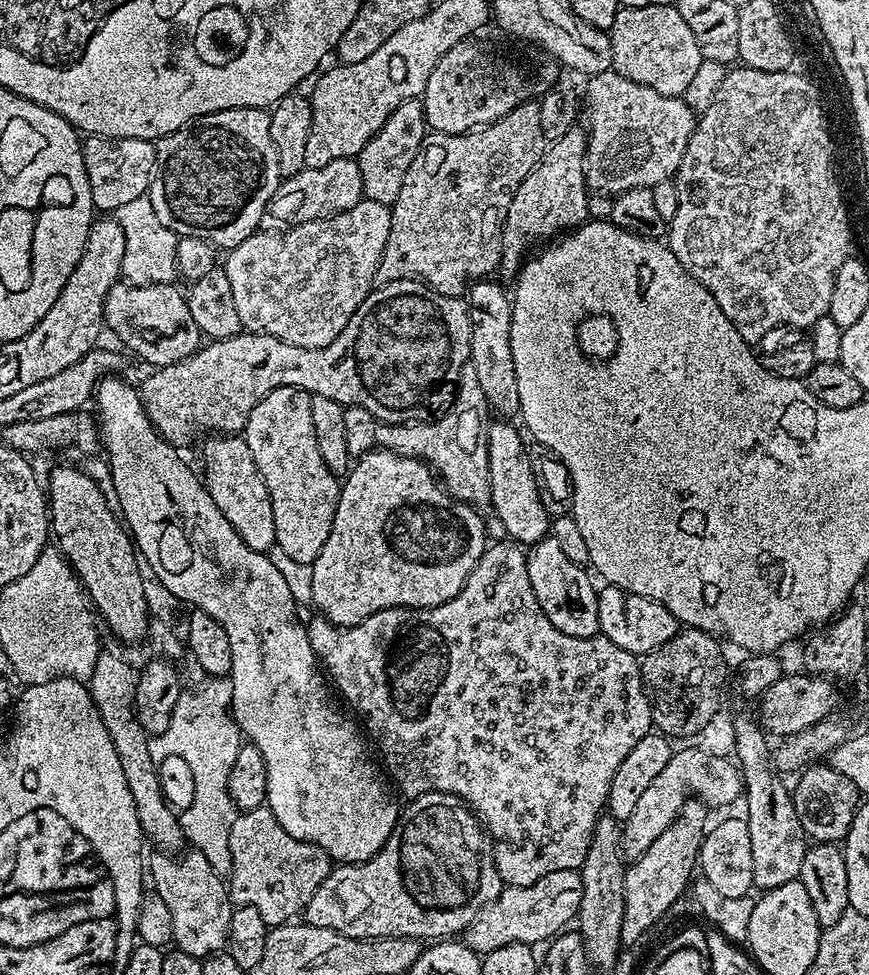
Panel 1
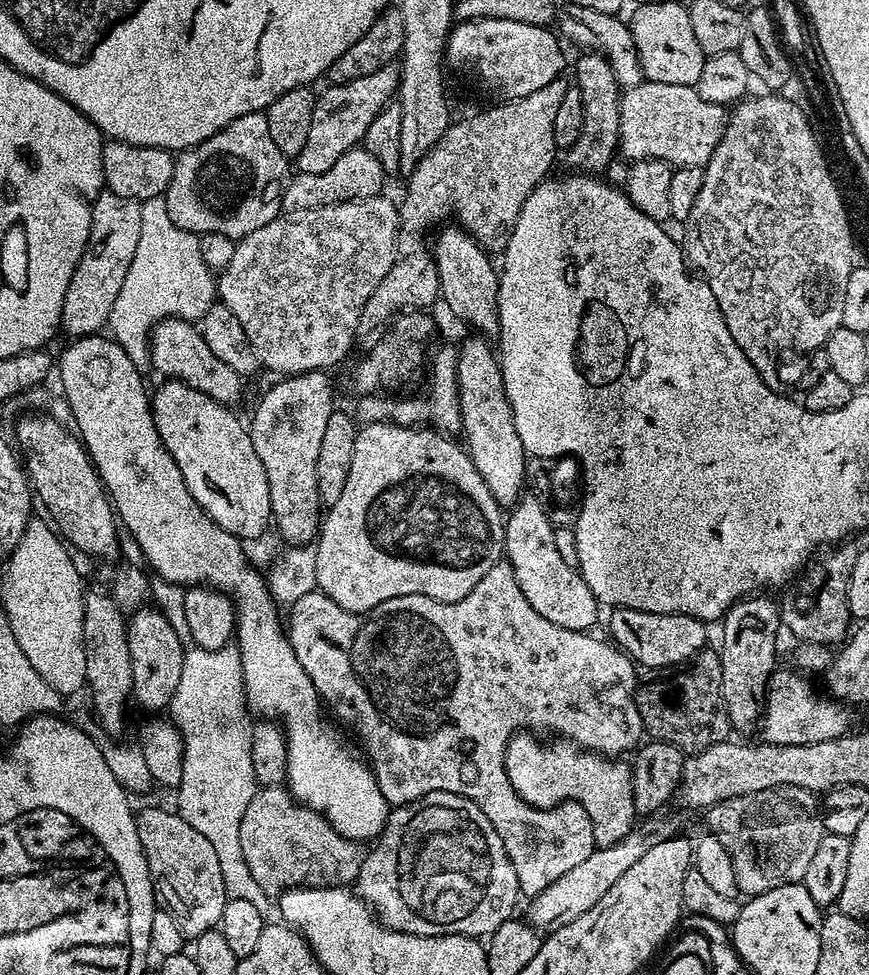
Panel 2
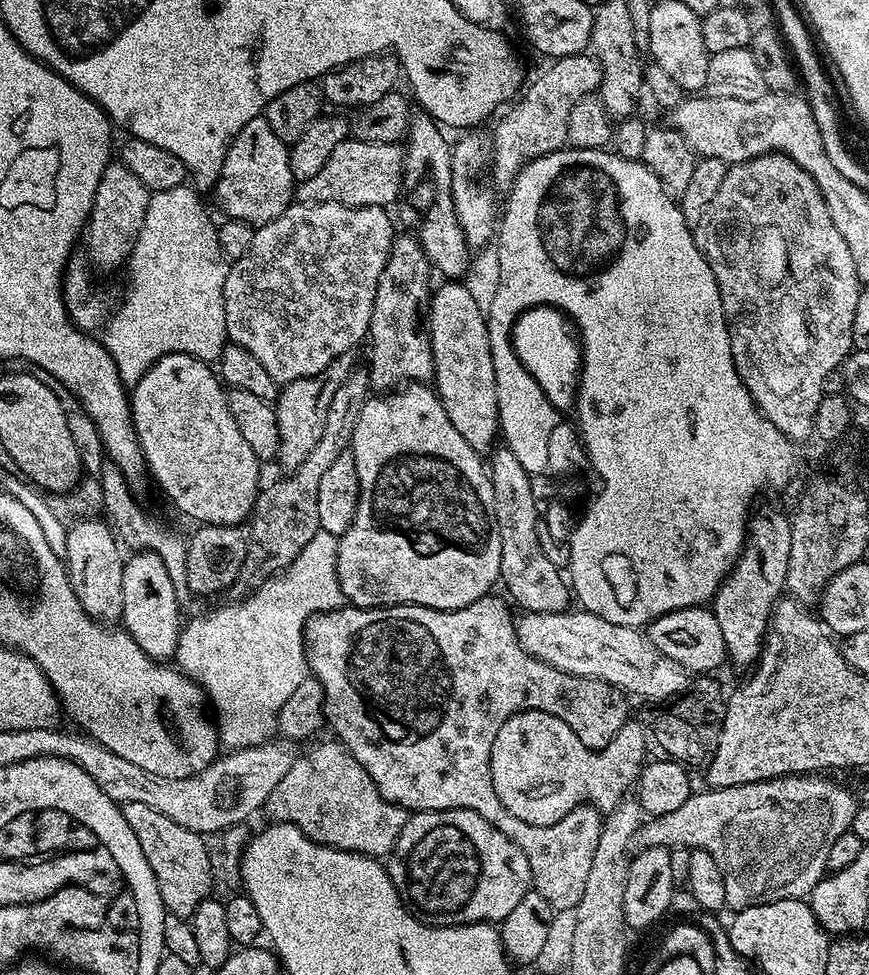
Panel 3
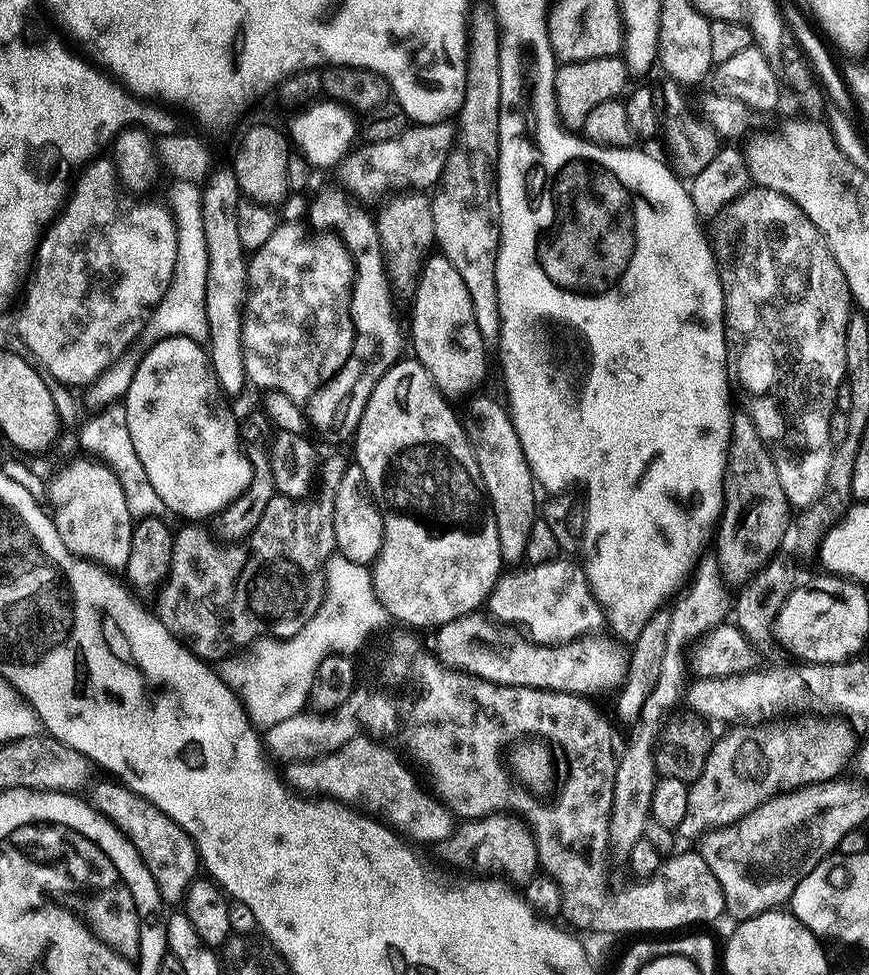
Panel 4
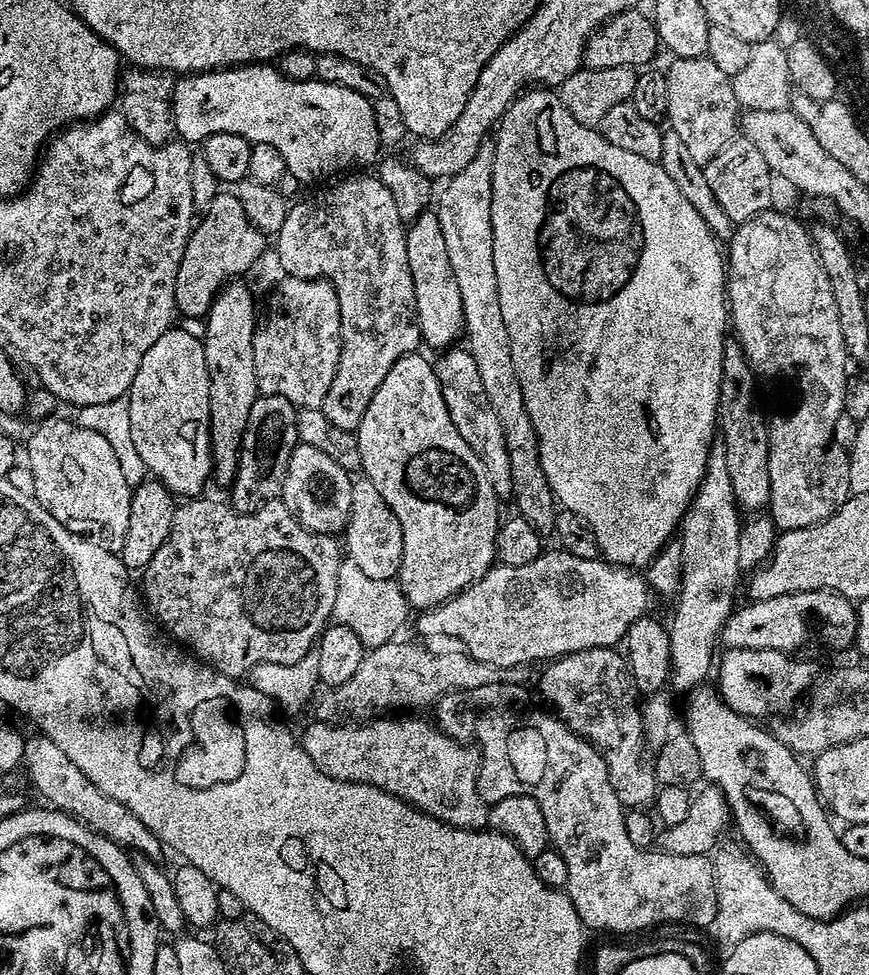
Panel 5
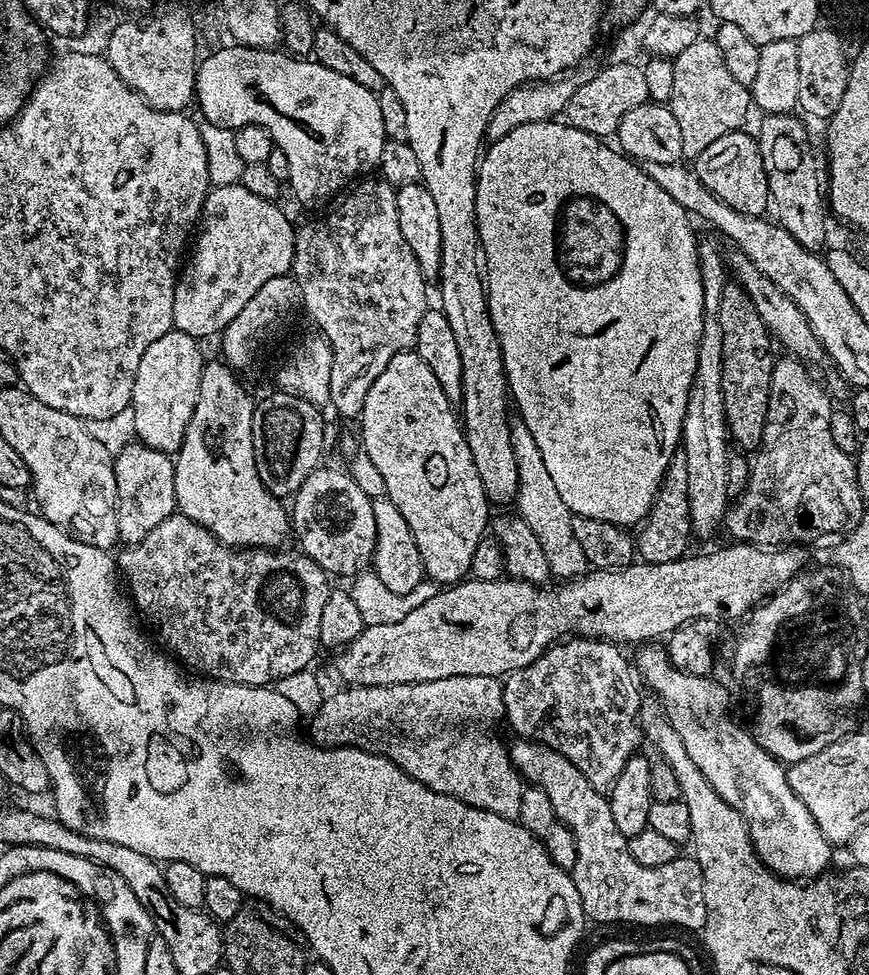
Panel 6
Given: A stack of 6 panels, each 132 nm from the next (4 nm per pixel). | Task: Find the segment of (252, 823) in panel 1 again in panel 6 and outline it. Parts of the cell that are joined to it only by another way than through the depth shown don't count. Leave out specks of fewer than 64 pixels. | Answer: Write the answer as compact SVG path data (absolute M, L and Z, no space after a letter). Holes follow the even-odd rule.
M455 676L421 684L387 684L369 688L344 686L341 689L333 696L325 695L321 699L320 709L310 718L310 739L313 744L376 752L379 756L390 758L390 762L430 790L458 798L478 810L519 821L526 781L512 765L509 745L504 745L496 729L496 719L500 720L504 711L504 685L497 677Z

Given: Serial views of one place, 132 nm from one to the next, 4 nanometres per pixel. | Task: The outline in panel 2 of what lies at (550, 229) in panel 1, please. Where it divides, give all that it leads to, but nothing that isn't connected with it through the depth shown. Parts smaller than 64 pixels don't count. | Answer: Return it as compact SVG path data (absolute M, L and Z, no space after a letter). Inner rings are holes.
M585 51L576 60L576 80L574 87L582 94L584 121L578 140L566 150L569 169L584 174L600 174L617 155L620 142L620 94L621 86L616 81L614 70L607 56L598 52Z

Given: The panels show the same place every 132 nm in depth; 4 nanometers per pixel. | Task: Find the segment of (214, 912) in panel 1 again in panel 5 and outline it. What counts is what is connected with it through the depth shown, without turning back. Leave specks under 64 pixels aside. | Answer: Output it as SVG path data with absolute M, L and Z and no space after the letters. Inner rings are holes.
M43 734L35 735L29 735L24 741L22 768L28 771L28 780L44 799L41 801L47 802L55 811L74 817L125 850L153 858L159 857L162 845L151 828L146 827L130 810L126 810L126 806L102 794L102 790L98 790L98 786L94 786L94 782L90 782L90 778L86 778L86 774L82 774L82 770L78 770L78 766L74 766L74 762L70 762L70 758L66 758L66 754L62 754L62 750L58 750L58 746L50 742L50 738Z

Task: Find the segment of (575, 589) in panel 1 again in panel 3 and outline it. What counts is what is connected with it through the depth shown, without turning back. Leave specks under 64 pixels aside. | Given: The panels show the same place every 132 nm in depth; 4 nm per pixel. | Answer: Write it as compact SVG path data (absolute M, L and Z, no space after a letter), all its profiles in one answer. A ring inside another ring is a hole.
M507 446L497 447L490 459L494 514L502 542L500 580L508 587L509 594L521 604L524 612L563 612L569 607L570 588L561 569L556 568L542 550L542 543L539 541L542 519L536 513L536 492L528 477L529 465L516 458Z

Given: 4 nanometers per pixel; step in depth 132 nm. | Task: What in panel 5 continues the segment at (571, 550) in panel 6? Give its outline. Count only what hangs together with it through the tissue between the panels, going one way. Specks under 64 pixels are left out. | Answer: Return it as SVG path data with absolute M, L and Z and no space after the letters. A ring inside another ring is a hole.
M486 142L478 150L478 154L474 154L474 162L469 162L467 166L458 170L458 174L454 174L445 184L444 193L439 193L438 203L435 205L434 211L438 222L442 226L442 238L446 238L446 254L450 254L450 268L454 270L454 278L458 281L458 290L462 293L462 310L464 311L464 336L466 337L466 347L468 352L474 358L474 362L478 365L478 375L482 377L482 386L486 389L486 396L490 398L490 404L494 406L494 412L498 414L498 420L502 422L502 430L506 434L506 450L510 454L510 474L512 475L512 491L514 501L516 500L515 511L519 515L532 524L537 530L551 529L556 523L556 513L558 511L558 501L552 495L552 487L548 485L546 474L542 470L542 462L540 461L540 439L534 430L534 422L530 422L530 414L526 410L526 402L522 394L522 386L518 382L518 374L514 370L514 358L510 354L510 334L506 330L506 322L502 318L502 302L498 302L498 274L494 266L494 226L492 225L492 183L494 182L494 158L496 157L495 143Z

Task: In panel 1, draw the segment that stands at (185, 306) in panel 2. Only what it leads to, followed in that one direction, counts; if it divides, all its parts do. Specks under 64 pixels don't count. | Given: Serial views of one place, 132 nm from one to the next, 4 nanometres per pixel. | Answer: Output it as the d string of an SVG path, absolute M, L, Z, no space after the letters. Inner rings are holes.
M147 195L134 198L134 202L126 202L126 206L118 206L114 218L122 226L122 234L126 234L126 254L122 258L122 276L127 283L138 284L171 284L178 276L178 237L162 222L158 222L158 214L154 214L154 206Z

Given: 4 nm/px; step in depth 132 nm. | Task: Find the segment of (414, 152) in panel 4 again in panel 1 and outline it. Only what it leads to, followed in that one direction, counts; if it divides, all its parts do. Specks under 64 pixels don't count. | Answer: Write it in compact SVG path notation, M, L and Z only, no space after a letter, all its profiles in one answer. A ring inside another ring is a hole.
M338 158L334 162L326 162L326 166L304 167L298 174L281 179L278 190L272 195L266 210L262 214L260 228L266 232L285 232L294 226L302 226L302 222L314 222L318 218L326 218L350 210L362 199L365 199L362 170L355 159Z

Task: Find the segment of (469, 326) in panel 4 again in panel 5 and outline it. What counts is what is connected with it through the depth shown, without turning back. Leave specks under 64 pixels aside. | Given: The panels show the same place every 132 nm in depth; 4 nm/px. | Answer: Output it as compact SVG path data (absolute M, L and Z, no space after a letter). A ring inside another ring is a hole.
M429 210L418 214L416 220L411 221L406 228L406 258L410 262L410 274L414 278L414 298L416 299L416 313L418 314L418 326L420 327L420 339L425 345L436 348L435 350L447 350L457 343L456 339L464 336L464 311L462 310L462 293L458 290L458 281L454 278L454 270L450 268L450 254L446 254L446 238L442 238L442 226L438 222L435 211Z

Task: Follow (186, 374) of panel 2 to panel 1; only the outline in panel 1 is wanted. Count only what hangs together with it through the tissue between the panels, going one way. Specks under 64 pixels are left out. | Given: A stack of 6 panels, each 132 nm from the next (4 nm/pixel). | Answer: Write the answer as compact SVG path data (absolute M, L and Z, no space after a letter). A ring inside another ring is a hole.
M118 282L106 294L104 322L129 353L137 352L146 363L156 368L178 362L201 347L202 337L194 318L190 318L187 295L171 284L138 284Z

